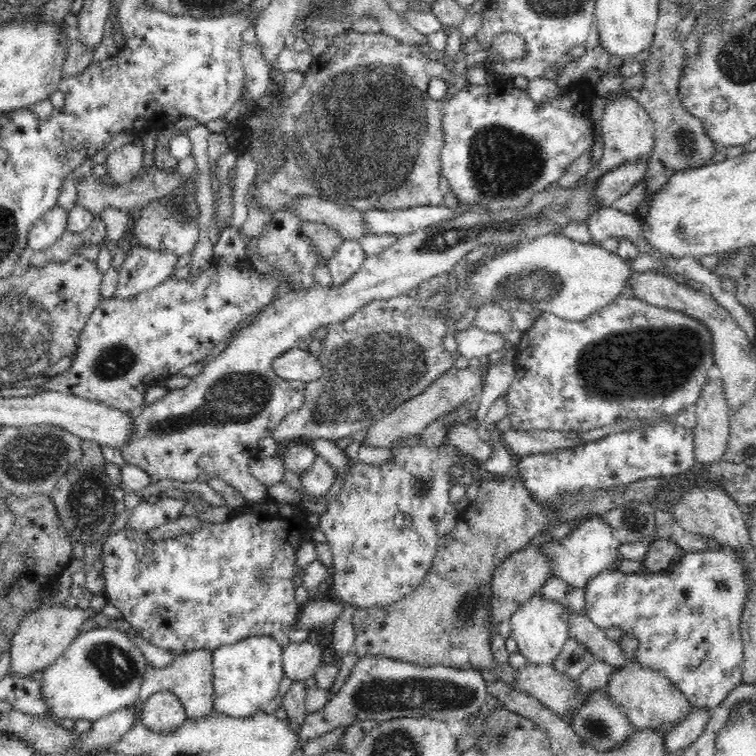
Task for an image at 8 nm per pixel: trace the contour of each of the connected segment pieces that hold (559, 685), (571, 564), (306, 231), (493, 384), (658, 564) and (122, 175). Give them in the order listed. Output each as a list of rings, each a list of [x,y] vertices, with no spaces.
[[[551,664],[526,665],[517,670],[511,683],[524,694],[539,700],[548,710],[554,711],[560,718],[573,721],[573,716],[585,698],[576,697],[577,680],[562,676]]]
[[[592,513],[585,517],[570,534],[560,540],[553,540],[550,543],[543,543],[539,546],[541,552],[548,561],[554,577],[559,577],[568,585],[584,590],[590,580],[596,578],[600,572],[612,569],[619,558],[619,540],[612,533],[610,525],[604,521],[604,515]]]
[[[304,222],[300,226],[300,234],[304,239],[312,241],[321,263],[327,262],[329,258],[332,258],[338,248],[340,248],[340,244],[344,242],[340,233],[324,223]]]
[[[500,362],[487,368],[486,380],[483,382],[481,392],[481,401],[478,410],[473,415],[472,425],[487,425],[486,416],[489,408],[497,398],[507,394],[514,381],[515,373],[516,370],[512,363]]]
[[[670,537],[654,538],[644,558],[640,560],[643,564],[643,572],[665,571],[672,563],[678,563],[684,553],[686,552]]]
[[[136,141],[126,143],[107,156],[106,172],[115,184],[121,185],[132,181],[144,164],[142,149],[135,143]]]

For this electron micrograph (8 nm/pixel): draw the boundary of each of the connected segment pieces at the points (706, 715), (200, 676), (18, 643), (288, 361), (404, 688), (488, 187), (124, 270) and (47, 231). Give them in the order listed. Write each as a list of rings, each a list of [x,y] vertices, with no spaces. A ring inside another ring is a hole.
[[[693,708],[692,712],[680,722],[666,729],[664,746],[667,754],[684,750],[694,742],[705,729],[710,718],[711,710],[708,708]]]
[[[206,648],[192,650],[176,656],[172,664],[164,668],[148,666],[139,692],[139,698],[145,701],[152,694],[162,691],[172,692],[184,705],[186,718],[200,719],[209,716],[214,708],[213,691],[213,651]]]
[[[45,604],[38,610],[30,612],[19,621],[20,626],[12,637],[9,671],[24,678],[37,677],[71,645],[71,642],[80,634],[82,624],[95,615],[90,608],[85,610],[78,607],[69,608],[64,604]]]
[[[296,347],[278,356],[274,360],[272,371],[280,379],[308,383],[321,378],[324,374],[324,367],[320,365],[318,357],[313,356],[308,350],[300,350]]]
[[[362,656],[353,666],[345,684],[341,686],[337,694],[330,697],[329,701],[319,710],[318,715],[307,716],[298,730],[302,742],[300,747],[308,740],[318,738],[326,733],[337,733],[341,727],[361,723],[364,720],[375,720],[377,722],[392,720],[396,718],[431,718],[432,720],[453,721],[460,718],[468,718],[480,712],[486,704],[488,691],[485,680],[478,670],[456,669],[444,665],[432,665],[422,667],[418,664],[390,659],[382,656]]]
[[[505,77],[498,78],[498,81],[485,85],[468,84],[461,88],[453,98],[443,104],[443,124],[444,146],[440,153],[441,156],[441,178],[442,182],[447,182],[450,190],[459,200],[460,205],[470,206],[471,209],[484,208],[490,212],[498,212],[504,208],[522,208],[526,206],[538,194],[550,187],[557,180],[560,180],[570,164],[574,164],[582,154],[590,152],[594,148],[594,138],[596,136],[593,130],[593,120],[590,119],[590,112],[578,112],[578,87],[570,85],[566,94],[560,93],[552,102],[536,102],[530,99],[526,90],[515,86],[513,79]]]
[[[138,244],[132,247],[127,253],[125,261],[121,265],[118,275],[118,283],[115,298],[131,298],[150,290],[152,287],[158,286],[168,278],[174,278],[174,266],[176,266],[178,256],[171,252],[160,252],[159,250],[152,250],[148,247],[142,247]]]
[[[58,205],[44,212],[28,233],[27,247],[34,251],[50,248],[66,232],[68,217],[69,212]]]

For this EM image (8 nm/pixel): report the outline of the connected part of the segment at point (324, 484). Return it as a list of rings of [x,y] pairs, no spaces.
[[[317,456],[312,463],[312,468],[300,474],[298,479],[299,488],[304,488],[309,496],[318,499],[324,497],[334,481],[334,469],[321,456]]]

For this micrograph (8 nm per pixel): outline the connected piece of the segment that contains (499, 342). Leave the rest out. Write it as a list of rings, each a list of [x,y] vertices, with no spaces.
[[[474,326],[458,332],[456,343],[458,343],[457,356],[462,355],[468,361],[472,358],[485,361],[492,352],[507,347],[505,335],[502,335],[502,333],[479,331]]]

